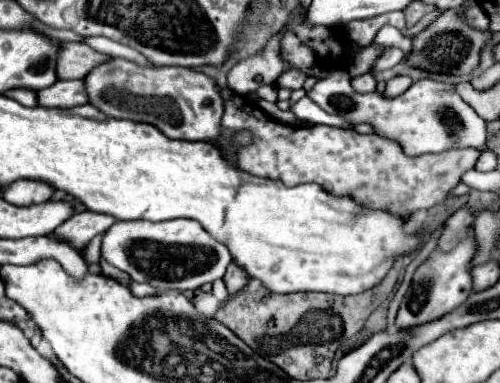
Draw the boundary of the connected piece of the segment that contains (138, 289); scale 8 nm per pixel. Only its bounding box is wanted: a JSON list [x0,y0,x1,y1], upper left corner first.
[129,281,159,297]

